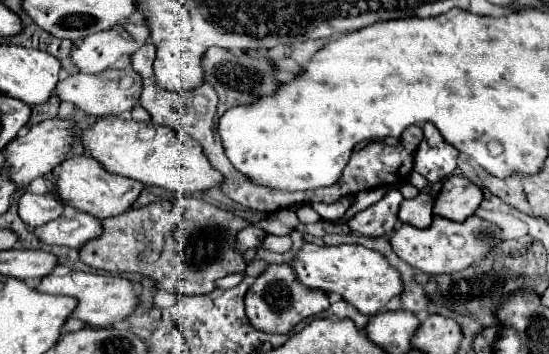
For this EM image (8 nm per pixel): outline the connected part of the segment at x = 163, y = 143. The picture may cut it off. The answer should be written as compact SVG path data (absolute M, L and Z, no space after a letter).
M127 117L97 119L87 131L83 131L83 145L107 167L107 171L123 177L137 179L145 185L157 185L171 189L175 193L195 193L221 187L221 173L203 155L203 149L195 139L179 139L169 127L159 127L155 123L137 123Z

